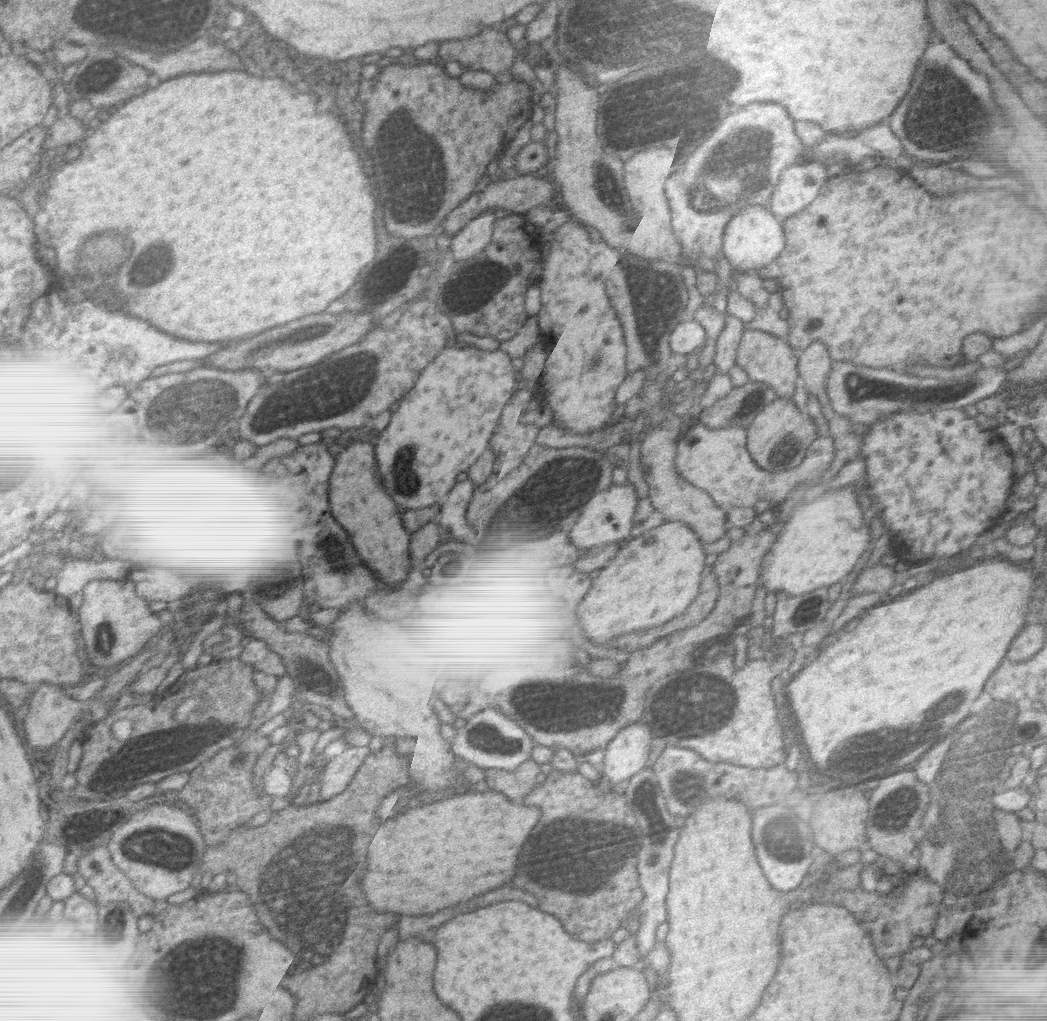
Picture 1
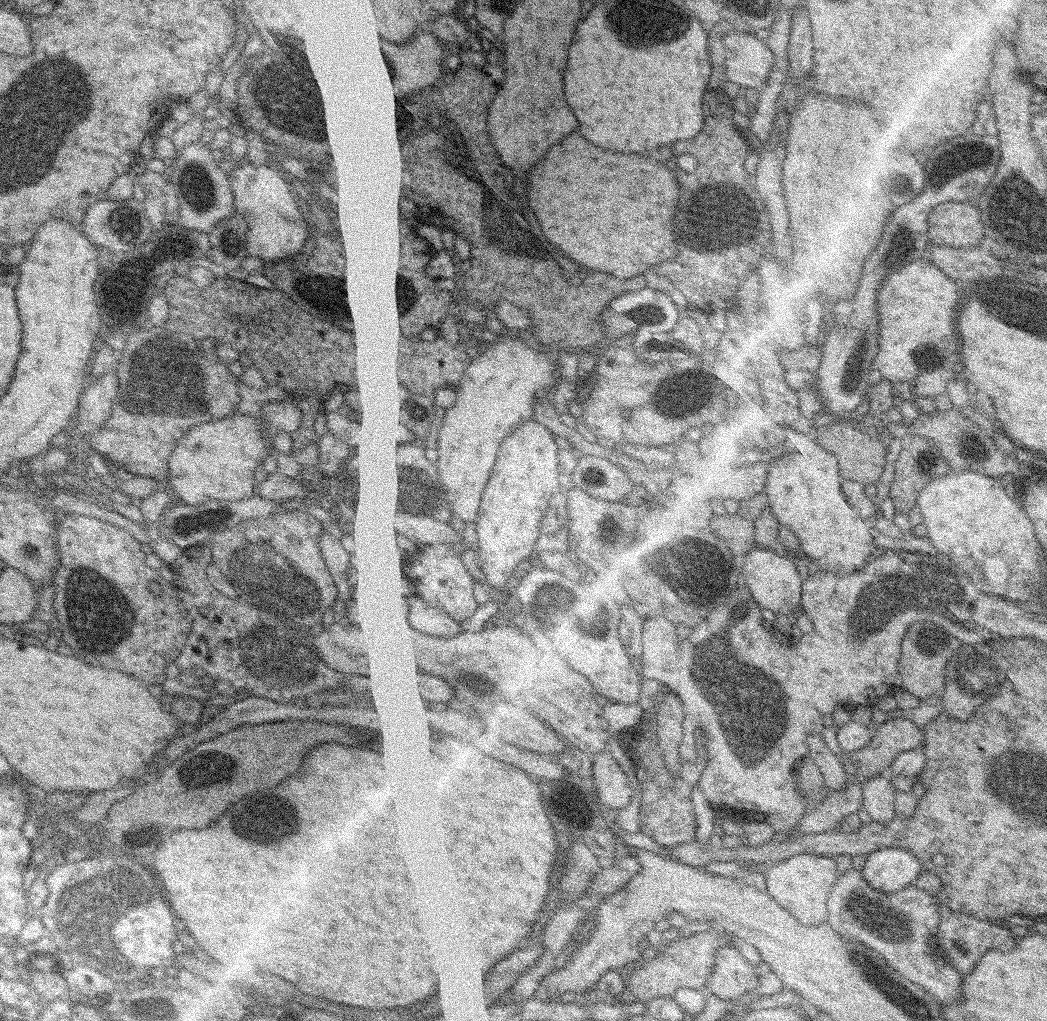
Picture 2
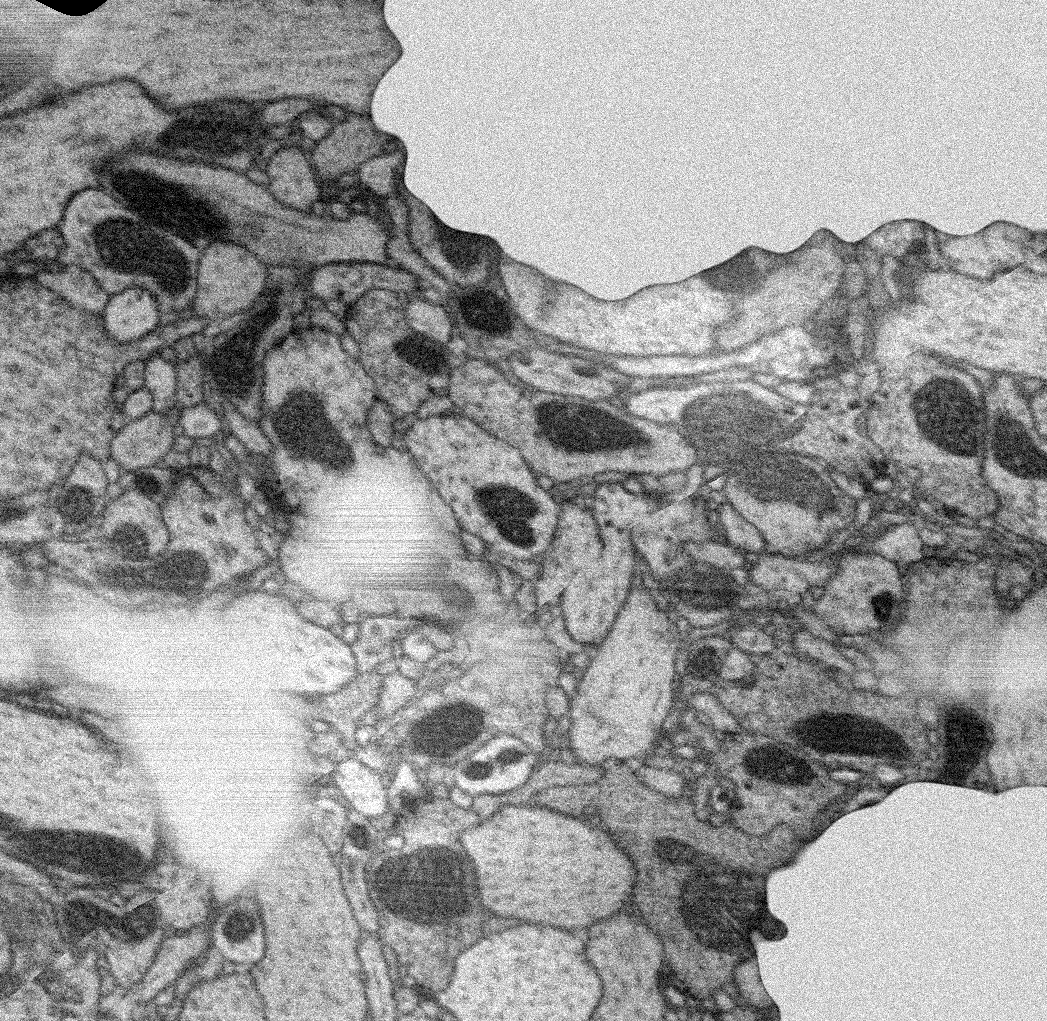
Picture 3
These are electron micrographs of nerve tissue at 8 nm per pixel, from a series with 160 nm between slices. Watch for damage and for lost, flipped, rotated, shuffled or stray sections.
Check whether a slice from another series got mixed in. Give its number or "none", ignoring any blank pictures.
none

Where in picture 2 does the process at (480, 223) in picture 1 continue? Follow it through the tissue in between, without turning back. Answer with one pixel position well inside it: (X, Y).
(613, 789)

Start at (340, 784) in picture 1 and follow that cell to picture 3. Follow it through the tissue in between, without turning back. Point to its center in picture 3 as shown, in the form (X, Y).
(663, 781)

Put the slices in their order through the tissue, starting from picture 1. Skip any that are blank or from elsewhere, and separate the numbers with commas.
1, 3, 2

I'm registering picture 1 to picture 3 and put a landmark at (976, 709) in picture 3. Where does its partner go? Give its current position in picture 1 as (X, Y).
(32, 750)

